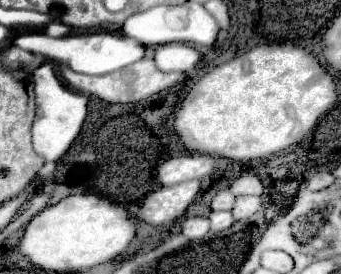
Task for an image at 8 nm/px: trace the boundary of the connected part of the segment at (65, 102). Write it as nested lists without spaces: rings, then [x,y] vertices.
[[[43,63],[33,71],[33,83],[37,103],[37,113],[33,121],[33,149],[45,161],[57,161],[67,153],[67,149],[81,131],[83,119],[87,117],[87,95],[65,89],[61,81],[55,77],[51,63]]]

